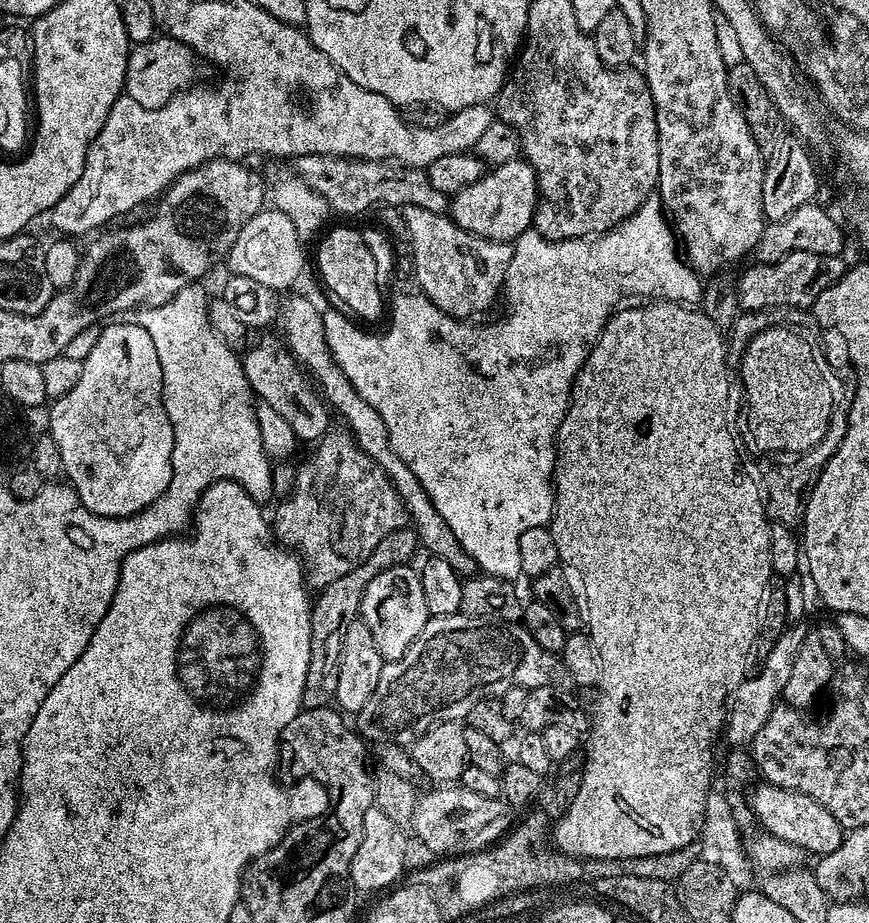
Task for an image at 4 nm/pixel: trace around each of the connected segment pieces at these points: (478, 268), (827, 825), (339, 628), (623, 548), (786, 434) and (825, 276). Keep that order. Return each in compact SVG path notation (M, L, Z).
M404 206L400 209L408 231L407 243L412 243L412 268L416 271L419 291L438 310L464 322L484 312L496 296L501 295L504 279L508 276L513 245L498 240L484 240L481 236L462 230L448 214L434 214L422 206Z
M767 782L757 783L751 792L750 807L755 816L755 823L772 836L798 846L805 854L812 855L813 852L813 857L816 858L834 854L834 850L838 850L838 846L844 841L845 829L841 828L834 814L826 810L826 806L814 802L814 798Z
M405 526L396 532L386 534L370 550L370 558L366 558L350 574L342 574L342 578L330 582L327 586L319 589L311 601L312 606L312 629L310 630L310 664L306 670L306 682L302 690L302 705L304 708L326 708L335 701L338 690L338 666L342 654L342 638L346 634L346 626L354 622L360 616L360 603L364 597L366 586L382 570L396 568L400 564L408 564L411 556L418 552L416 532L411 526Z
M648 302L645 304L648 304L645 308L621 307L613 312L611 318L605 322L604 331L600 333L595 346L586 358L586 362L578 370L576 380L572 384L572 399L568 401L568 409L562 418L560 429L556 435L554 507L550 527L554 546L558 546L559 563L571 569L578 580L578 575L580 575L581 581L579 580L579 583L582 585L584 599L582 608L586 613L586 631L588 637L594 642L598 654L600 683L598 691L595 693L595 695L597 694L596 709L591 709L590 727L587 729L586 739L582 744L582 786L577 792L571 793L567 808L564 809L551 829L551 839L554 841L555 847L566 855L589 860L629 860L650 854L666 854L670 850L684 848L699 837L700 824L703 822L704 811L707 806L708 792L714 788L714 782L712 782L712 743L716 740L716 731L719 733L725 727L725 704L728 701L728 696L746 678L743 672L746 665L746 654L749 653L750 646L753 645L755 634L758 631L758 602L761 601L762 590L774 576L770 566L770 521L764 510L762 492L758 484L755 484L746 473L740 472L739 466L736 465L736 444L732 441L731 434L728 433L728 364L724 361L724 356L726 357L725 337L722 335L721 329L710 322L710 318L703 310L685 306L680 302Z
M792 326L762 330L748 343L738 364L740 380L744 383L744 396L748 399L748 428L752 431L752 440L758 451L803 454L829 435L828 412L836 408L836 388L832 385L832 376L823 358L802 333L795 332Z
M798 250L786 254L773 264L753 263L753 268L746 269L741 274L740 280L735 281L736 297L740 300L740 307L749 312L757 312L763 308L811 309L818 294L834 286L834 282L838 282L838 278L844 276L846 271L844 259L843 255L831 256Z

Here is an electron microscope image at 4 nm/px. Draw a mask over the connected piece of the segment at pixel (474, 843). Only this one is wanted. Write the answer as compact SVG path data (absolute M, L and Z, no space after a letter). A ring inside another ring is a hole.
M436 786L419 797L413 812L411 831L415 839L436 858L464 856L471 852L491 848L503 840L510 828L510 809L499 796L486 798L459 786Z

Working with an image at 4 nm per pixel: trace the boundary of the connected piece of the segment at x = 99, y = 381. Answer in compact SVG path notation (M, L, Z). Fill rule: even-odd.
M116 322L105 323L100 328L94 350L90 350L83 360L78 386L74 386L70 394L51 401L46 428L57 443L63 475L76 489L82 506L99 516L118 520L121 516L138 514L153 504L170 484L174 426L170 426L170 418L166 414L162 362L158 362L158 350L154 350L150 334L135 322L112 323Z

